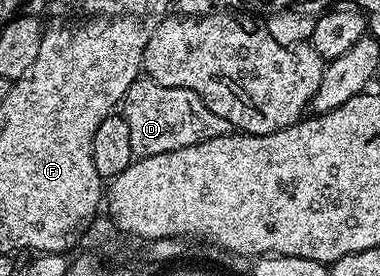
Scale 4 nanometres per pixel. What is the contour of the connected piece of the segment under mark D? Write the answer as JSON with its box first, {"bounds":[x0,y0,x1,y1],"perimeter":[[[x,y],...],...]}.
{"bounds":[121,77,233,157],"perimeter":[[[140,77],[133,85],[129,85],[121,104],[121,114],[125,125],[129,125],[129,142],[133,144],[133,153],[136,157],[153,157],[157,153],[185,149],[206,139],[230,135],[233,131],[231,123],[225,121],[225,117],[217,117],[217,113],[213,113],[213,109],[209,109],[205,101],[197,97],[197,93],[184,87],[166,87],[146,77]]]}

